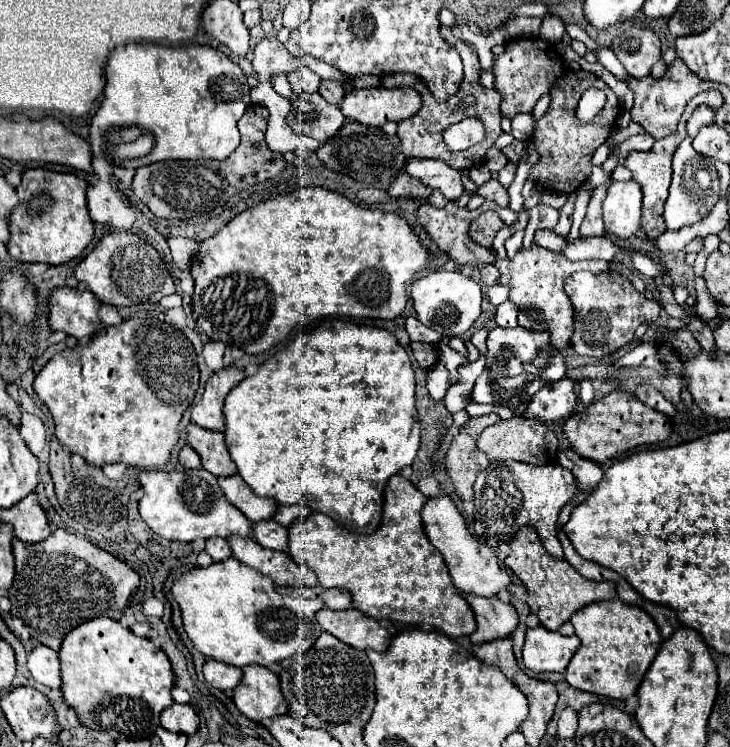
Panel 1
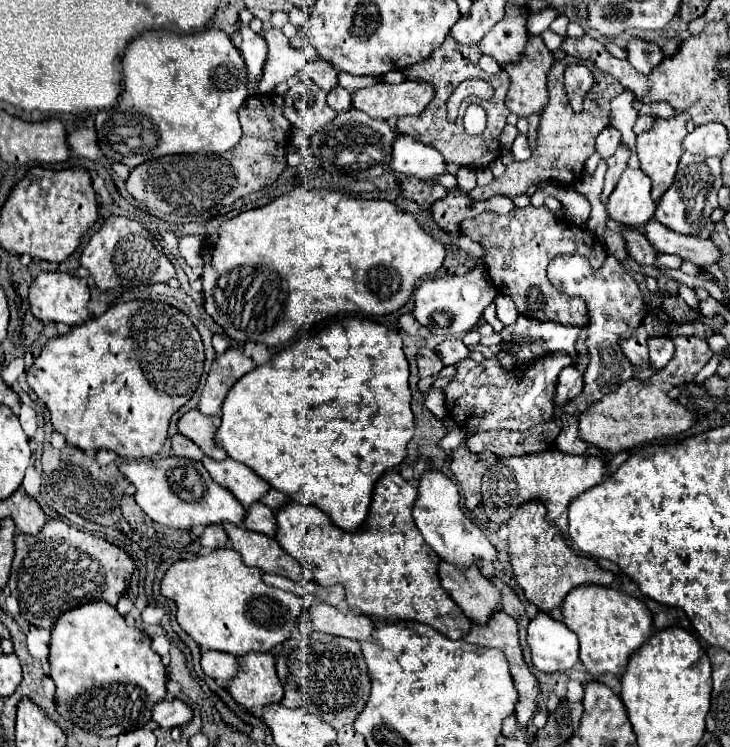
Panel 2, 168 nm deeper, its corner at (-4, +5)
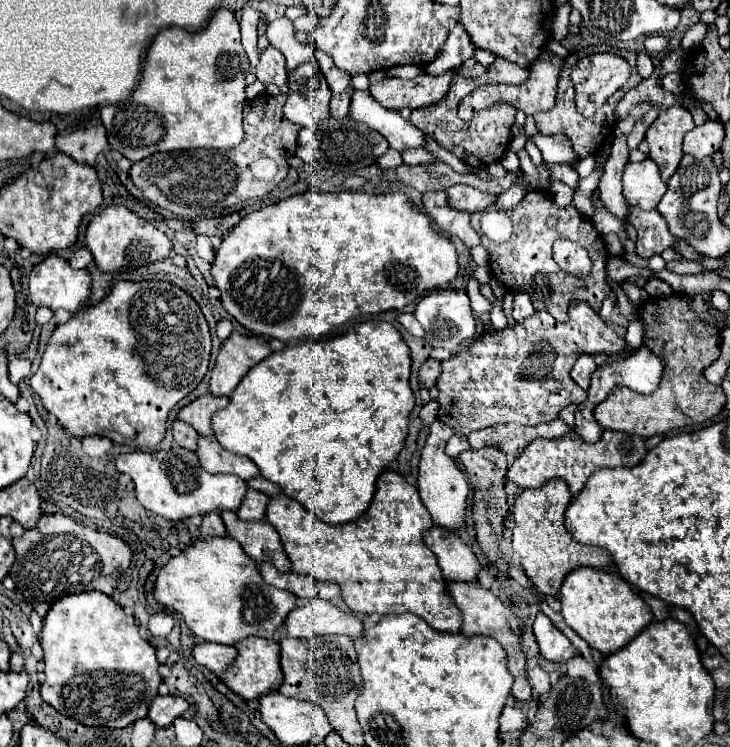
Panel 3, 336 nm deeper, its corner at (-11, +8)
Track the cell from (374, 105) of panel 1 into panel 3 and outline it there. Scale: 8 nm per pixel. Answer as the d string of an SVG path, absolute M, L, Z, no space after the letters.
M427 72L415 76L413 80L401 80L401 78L383 78L377 84L369 86L371 96L383 104L383 108L389 110L401 110L401 108L425 108L433 102L439 102L451 84L453 72L431 76Z

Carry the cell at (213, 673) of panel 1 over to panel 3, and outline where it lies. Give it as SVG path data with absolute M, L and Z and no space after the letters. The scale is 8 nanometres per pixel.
M197 642L193 648L193 658L215 672L219 678L225 676L225 668L237 658L235 646L225 646L225 644L215 644L215 642Z

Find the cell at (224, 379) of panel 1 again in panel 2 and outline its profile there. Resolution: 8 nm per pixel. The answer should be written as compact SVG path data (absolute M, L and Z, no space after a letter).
M230 347L224 355L216 357L206 385L202 389L202 397L200 397L200 405L198 409L204 415L218 415L222 409L222 401L226 397L226 393L230 391L230 387L246 373L250 373L256 367L256 363L244 355L242 347Z

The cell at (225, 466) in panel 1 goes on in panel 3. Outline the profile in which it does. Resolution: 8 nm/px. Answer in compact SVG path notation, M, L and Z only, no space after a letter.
M205 392L203 396L199 396L197 400L193 400L191 404L187 404L177 418L189 426L193 426L201 436L213 436L211 430L211 418L215 412L223 410L229 404L229 398L215 398L209 392Z

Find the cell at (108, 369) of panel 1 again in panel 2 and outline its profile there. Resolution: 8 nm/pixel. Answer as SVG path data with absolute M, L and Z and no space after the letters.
M122 301L122 303L114 303L104 315L92 317L92 319L88 319L88 323L72 327L68 335L52 337L44 345L40 357L34 361L34 367L30 367L26 379L28 379L30 389L38 395L38 399L50 411L50 421L52 421L54 431L62 433L70 445L74 445L74 447L78 447L82 451L110 449L116 455L120 455L122 459L150 459L156 453L160 453L160 449L162 449L162 445L166 441L170 417L194 395L194 391L198 387L198 381L202 377L202 367L204 367L204 345L202 345L200 333L196 331L196 327L194 327L194 323L190 321L188 315L184 315L184 323L180 323L180 321L176 321L176 325L172 323L170 331L156 331L154 329L154 301Z

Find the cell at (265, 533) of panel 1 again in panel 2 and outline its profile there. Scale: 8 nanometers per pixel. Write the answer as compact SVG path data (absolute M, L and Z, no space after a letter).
M256 501L254 505L250 505L246 509L244 523L246 523L246 527L250 531L264 533L264 535L270 535L270 537L276 535L276 519L274 519L274 513L272 513L272 509L268 509L260 501Z

